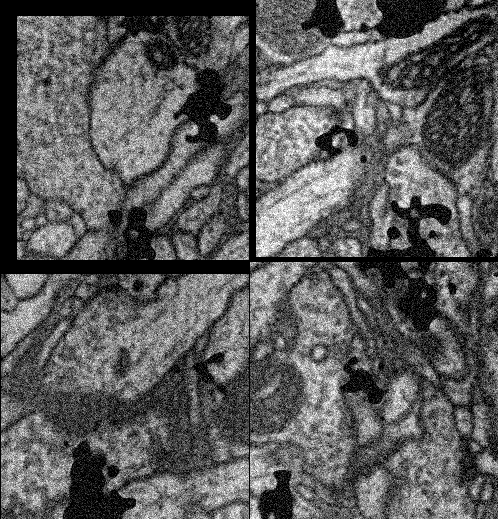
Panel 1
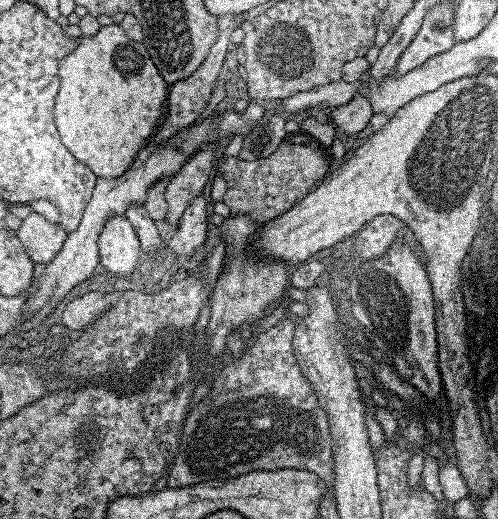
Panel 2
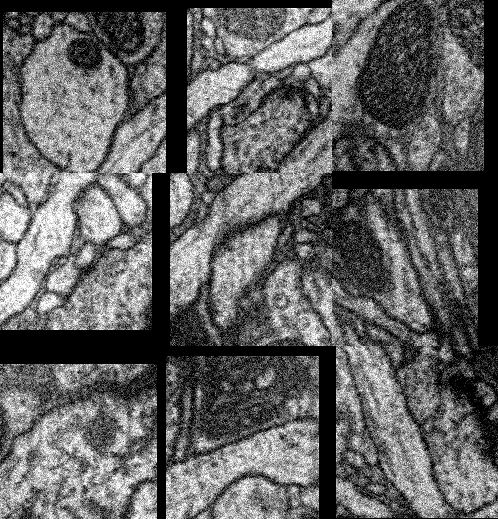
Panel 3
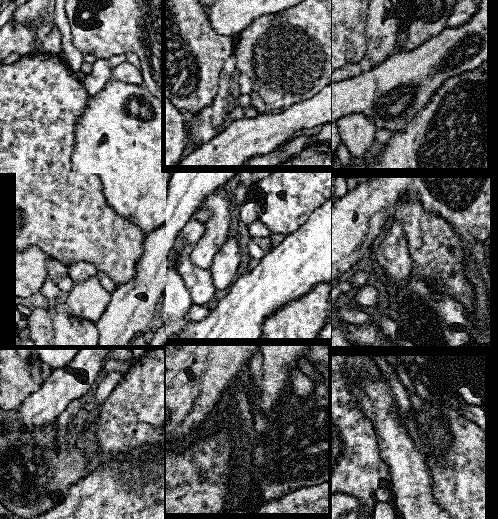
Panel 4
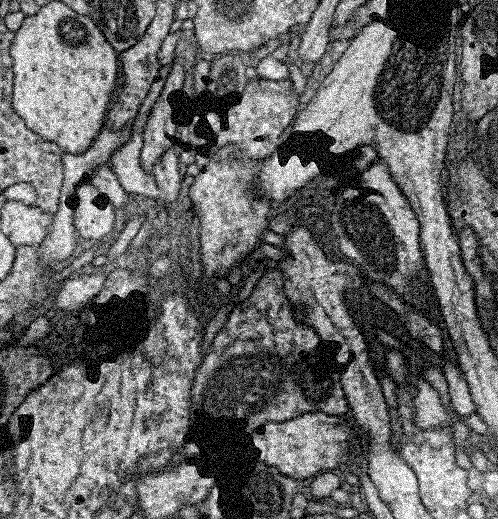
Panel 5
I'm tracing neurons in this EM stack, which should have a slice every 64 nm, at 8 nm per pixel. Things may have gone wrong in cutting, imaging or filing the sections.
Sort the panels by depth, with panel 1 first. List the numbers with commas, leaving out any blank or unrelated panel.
1, 4, 3, 2, 5

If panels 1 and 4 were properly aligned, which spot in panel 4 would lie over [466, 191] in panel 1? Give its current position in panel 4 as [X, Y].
[476, 224]

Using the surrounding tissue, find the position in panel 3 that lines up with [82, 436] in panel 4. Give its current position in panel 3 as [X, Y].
[29, 388]

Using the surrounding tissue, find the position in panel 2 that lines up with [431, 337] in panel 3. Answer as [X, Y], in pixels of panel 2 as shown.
[440, 409]

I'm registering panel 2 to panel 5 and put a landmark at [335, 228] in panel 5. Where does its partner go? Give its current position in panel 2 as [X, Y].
[351, 290]

